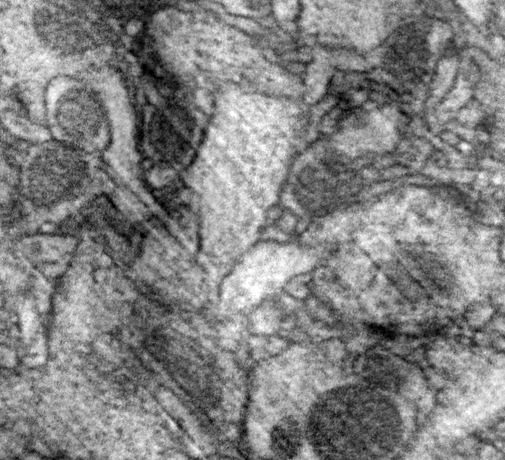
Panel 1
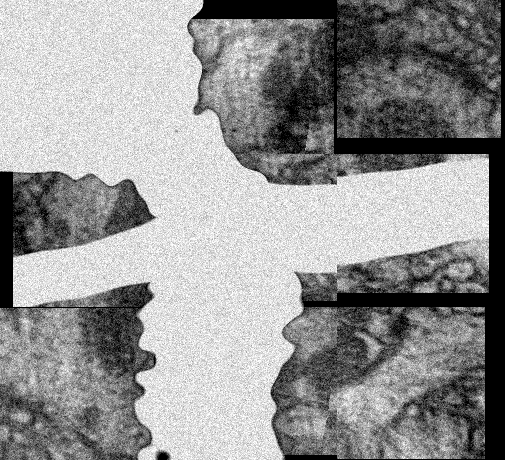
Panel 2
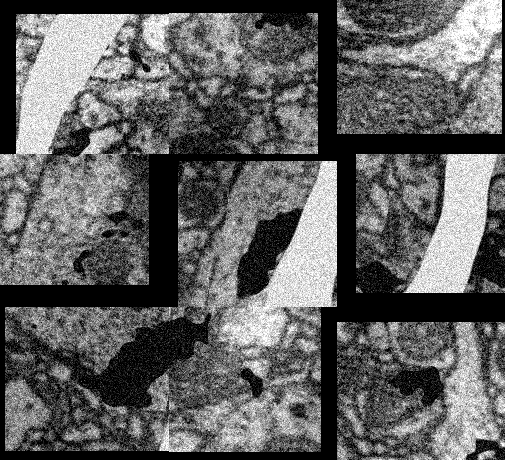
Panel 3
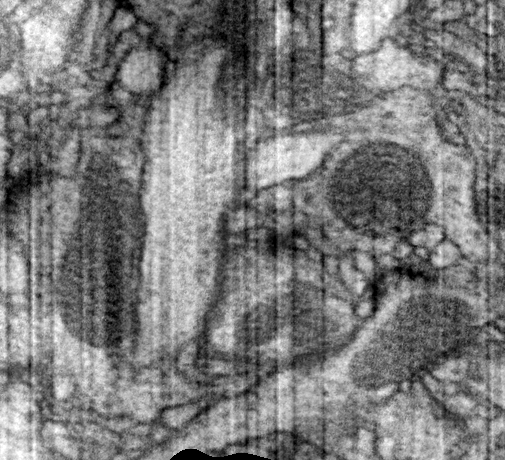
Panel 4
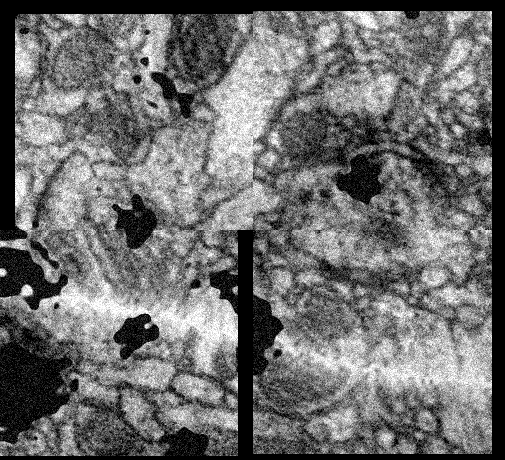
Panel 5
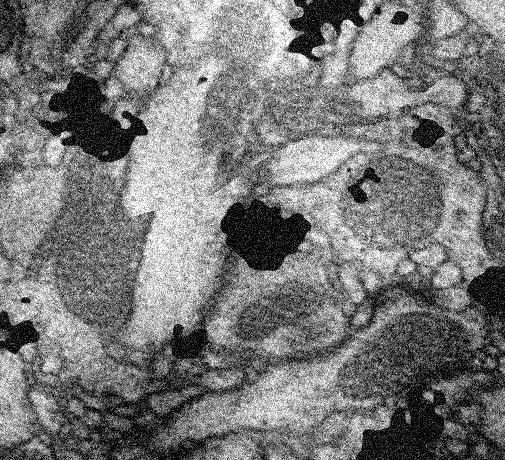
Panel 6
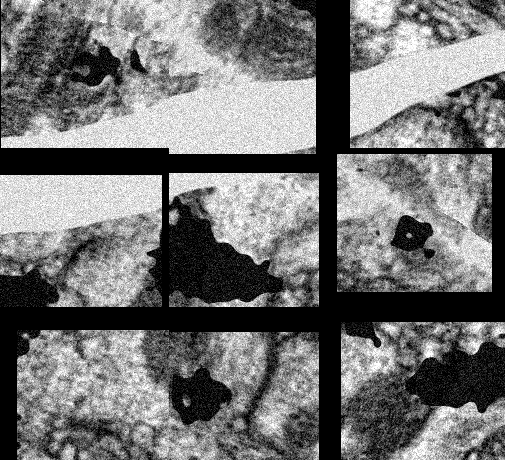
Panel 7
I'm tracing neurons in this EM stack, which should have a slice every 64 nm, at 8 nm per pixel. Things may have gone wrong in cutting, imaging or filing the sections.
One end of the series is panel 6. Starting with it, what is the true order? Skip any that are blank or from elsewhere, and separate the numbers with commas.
6, 4, 7, 2, 3, 1, 5

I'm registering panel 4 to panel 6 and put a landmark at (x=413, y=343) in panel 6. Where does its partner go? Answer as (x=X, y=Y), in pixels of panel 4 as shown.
(x=421, y=326)

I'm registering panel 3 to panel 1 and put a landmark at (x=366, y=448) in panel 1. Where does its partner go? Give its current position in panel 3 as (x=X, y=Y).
(x=405, y=16)

